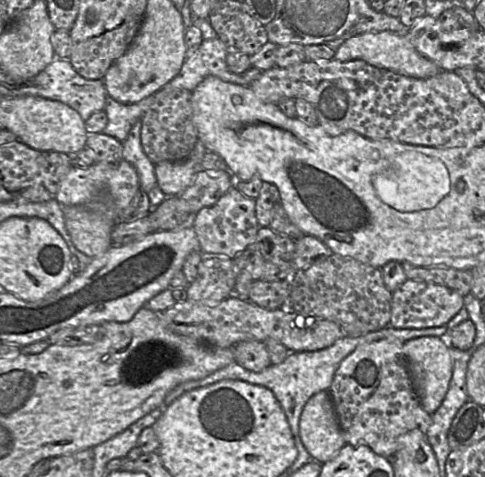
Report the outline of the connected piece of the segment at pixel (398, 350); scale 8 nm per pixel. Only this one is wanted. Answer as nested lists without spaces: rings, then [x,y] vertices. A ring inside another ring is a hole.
[[[381,339],[362,344],[340,363],[329,388],[338,422],[346,441],[368,446],[374,453],[394,456],[402,434],[418,429],[427,434],[432,415],[421,406],[403,353],[403,342]]]

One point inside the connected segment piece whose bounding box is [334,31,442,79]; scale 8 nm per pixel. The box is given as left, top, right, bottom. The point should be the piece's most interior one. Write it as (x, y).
(385, 49)

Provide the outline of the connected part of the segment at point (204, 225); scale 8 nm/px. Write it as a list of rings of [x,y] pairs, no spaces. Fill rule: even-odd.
[[[237,187],[230,189],[213,206],[204,207],[191,218],[203,256],[222,256],[234,259],[249,248],[259,231],[255,200],[244,196]]]

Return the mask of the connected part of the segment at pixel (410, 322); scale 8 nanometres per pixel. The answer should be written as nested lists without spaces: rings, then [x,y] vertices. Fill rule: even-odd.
[[[407,279],[392,292],[390,325],[397,329],[423,329],[447,325],[464,307],[464,296],[435,283]]]

